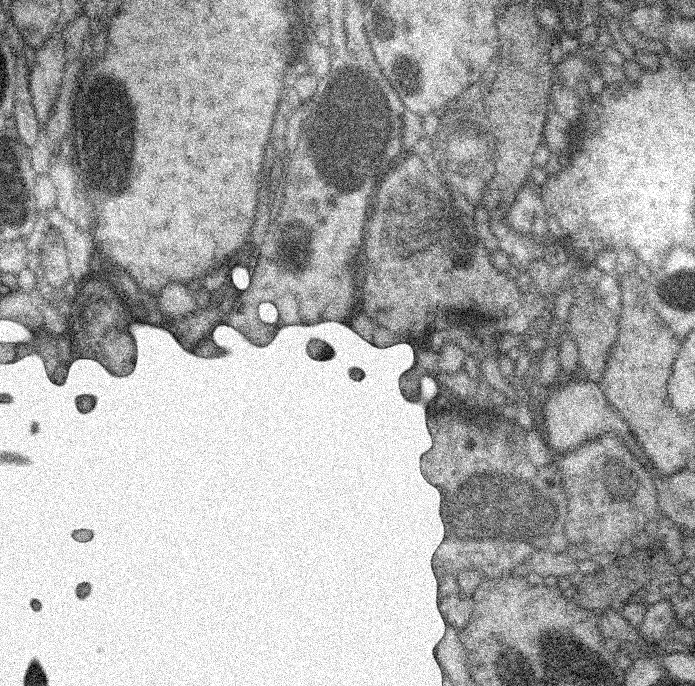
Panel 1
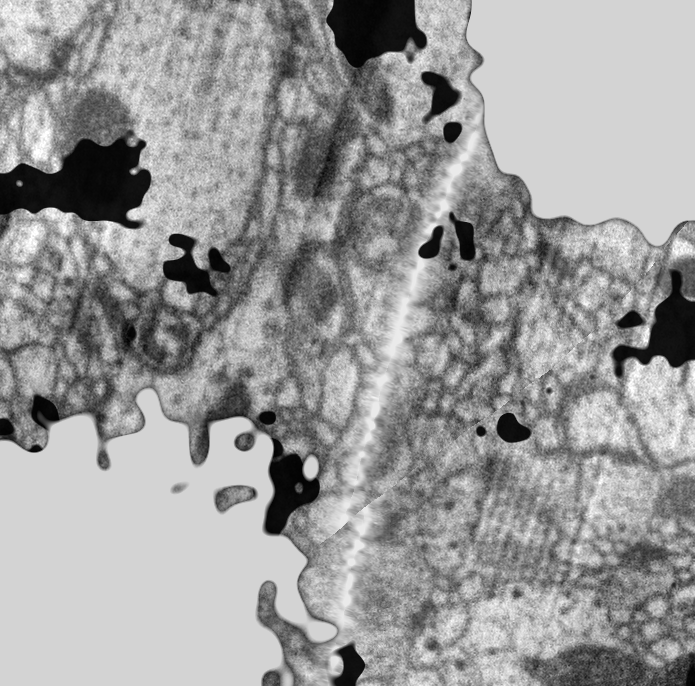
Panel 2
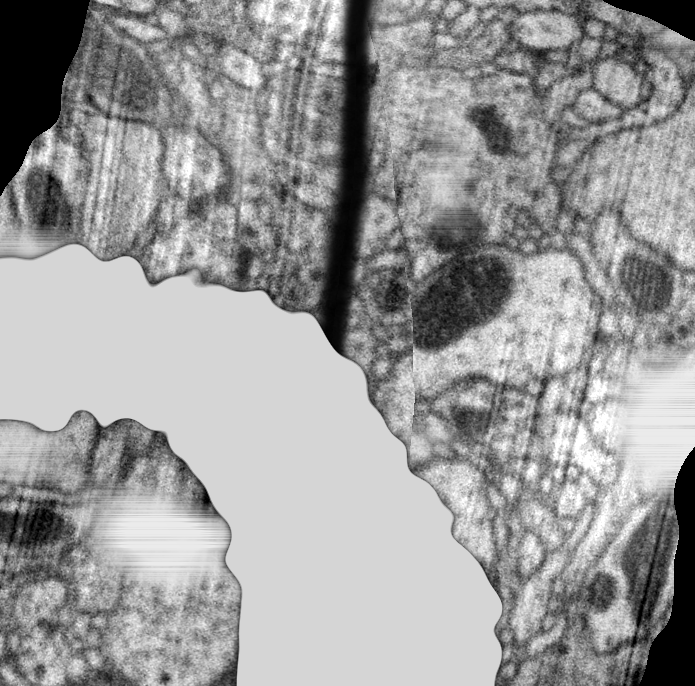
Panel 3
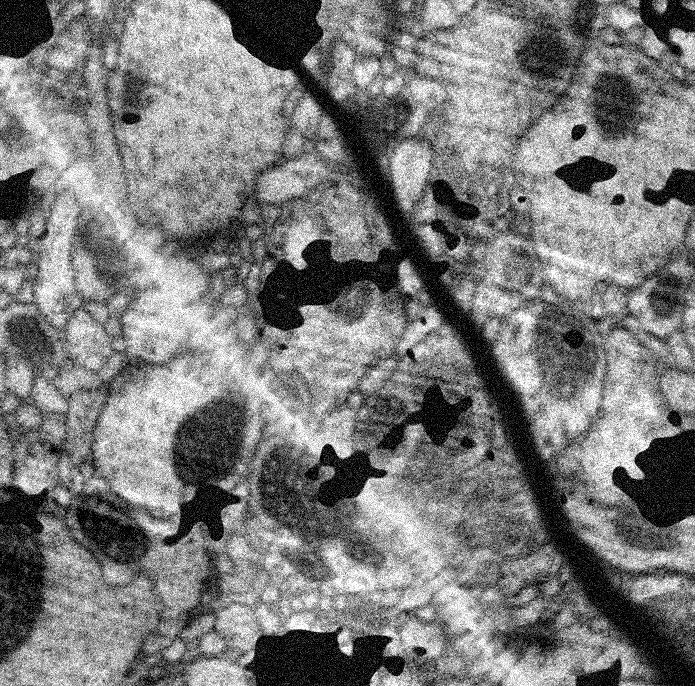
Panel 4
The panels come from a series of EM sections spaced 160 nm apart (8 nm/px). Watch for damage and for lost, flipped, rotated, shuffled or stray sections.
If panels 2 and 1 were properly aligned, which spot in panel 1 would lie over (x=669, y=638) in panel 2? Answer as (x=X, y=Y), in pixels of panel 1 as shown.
(x=659, y=647)

